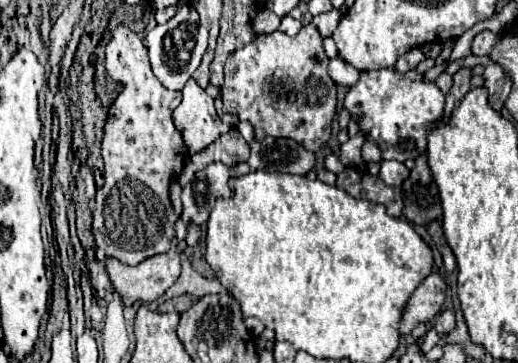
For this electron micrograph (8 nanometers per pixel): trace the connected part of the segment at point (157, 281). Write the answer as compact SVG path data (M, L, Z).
M175 237L172 240L170 251L162 253L162 255L154 255L146 261L142 261L140 265L126 265L120 263L118 259L108 259L106 263L108 275L112 279L112 289L116 289L124 301L124 305L132 305L134 301L142 299L144 303L149 303L160 296L162 293L178 279L180 275L180 253L178 253L178 239Z

